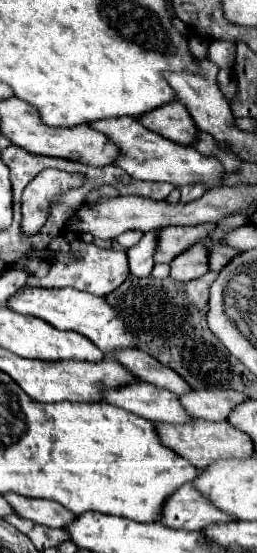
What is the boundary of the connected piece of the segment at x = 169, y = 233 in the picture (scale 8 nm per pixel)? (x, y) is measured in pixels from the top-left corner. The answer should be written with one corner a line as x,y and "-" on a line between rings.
198,223
198,225
170,225
158,235
158,249
154,255
156,263
170,263
174,257
184,253
188,247
204,241
216,229
218,223

